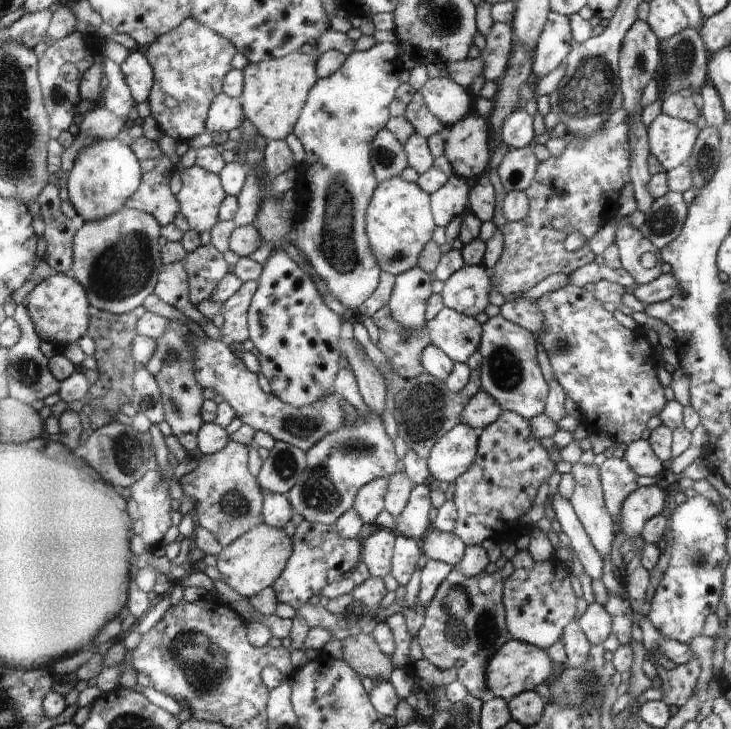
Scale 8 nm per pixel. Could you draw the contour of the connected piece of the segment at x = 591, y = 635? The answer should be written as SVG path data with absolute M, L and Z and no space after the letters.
M593 602L577 621L591 646L604 642L612 632L612 617L604 605Z

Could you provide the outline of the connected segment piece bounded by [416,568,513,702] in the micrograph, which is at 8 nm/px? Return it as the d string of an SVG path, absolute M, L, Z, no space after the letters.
M453 568L437 590L436 596L426 607L424 623L416 636L423 658L440 670L450 670L454 665L457 681L467 688L470 695L479 698L482 702L489 701L493 697L493 693L486 686L488 660L505 642L513 638L504 622L503 579L500 571L495 573L484 571L478 576L467 577Z

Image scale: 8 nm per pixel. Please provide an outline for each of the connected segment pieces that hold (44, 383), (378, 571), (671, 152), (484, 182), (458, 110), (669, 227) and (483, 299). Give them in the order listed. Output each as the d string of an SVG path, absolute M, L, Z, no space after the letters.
M20 303L14 316L22 327L23 336L22 340L14 348L10 349L11 396L31 405L35 400L48 398L50 394L60 394L63 382L50 368L50 358L42 348L44 340L38 334L28 303Z
M380 529L370 534L362 546L362 562L371 576L382 577L391 572L391 558L396 537L393 531Z
M661 112L660 116L648 126L647 132L650 154L656 156L662 168L667 172L678 165L682 165L683 162L686 162L690 158L699 129L695 122L686 122Z
M481 174L470 186L468 208L482 221L492 220L496 212L496 190L488 174Z
M449 76L429 78L417 92L422 94L426 108L446 129L473 111L472 100L466 88L458 85Z
M668 191L654 199L650 212L646 212L644 224L639 231L658 250L664 249L681 236L681 230L688 220L689 207L682 193Z
M464 265L444 281L441 291L444 307L476 317L489 305L488 294L493 288L484 265Z

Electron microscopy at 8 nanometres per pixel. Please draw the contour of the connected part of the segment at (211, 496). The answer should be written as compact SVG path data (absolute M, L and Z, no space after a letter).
M230 440L220 452L203 455L197 468L185 475L180 484L184 488L184 497L193 499L195 504L196 525L211 532L222 547L262 522L264 492L257 477L248 470L248 448L242 443Z

